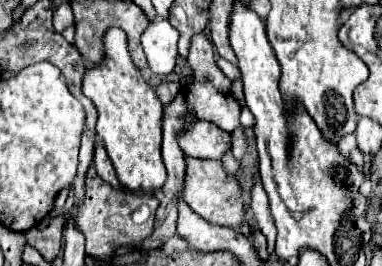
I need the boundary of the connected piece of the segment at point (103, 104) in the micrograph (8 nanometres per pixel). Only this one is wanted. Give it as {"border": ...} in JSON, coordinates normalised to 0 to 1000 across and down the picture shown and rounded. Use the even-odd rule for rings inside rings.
{"border":[[[285,105],[275,120],[270,195],[270,226],[217,278],[217,353],[259,421],[254,511],[270,526],[322,707],[343,722],[421,714],[437,677],[437,639],[421,594],[427,391],[343,233],[332,195],[332,135],[317,105]]]}

